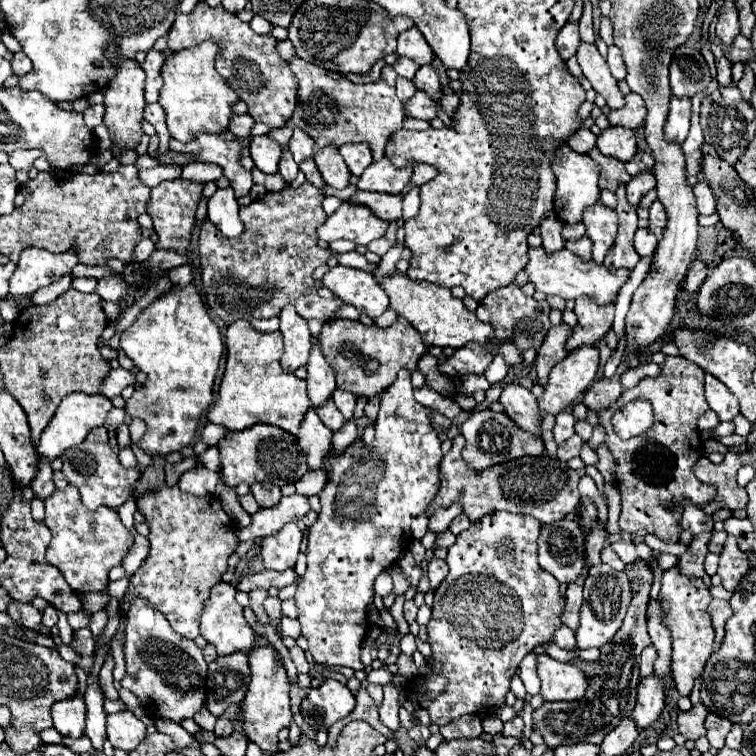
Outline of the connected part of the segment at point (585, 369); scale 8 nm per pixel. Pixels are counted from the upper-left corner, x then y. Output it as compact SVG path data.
M584 345L578 347L578 351L570 351L568 357L552 367L550 381L544 387L544 395L538 399L540 409L552 415L564 411L594 383L598 361L600 351L594 345Z

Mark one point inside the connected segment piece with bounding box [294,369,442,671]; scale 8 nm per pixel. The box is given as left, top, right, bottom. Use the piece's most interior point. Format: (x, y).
(373, 491)

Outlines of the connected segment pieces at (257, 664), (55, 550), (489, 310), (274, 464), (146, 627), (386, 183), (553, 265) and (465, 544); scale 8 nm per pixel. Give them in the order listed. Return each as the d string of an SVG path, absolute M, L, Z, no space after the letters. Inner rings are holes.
M254 645L250 651L250 669L252 681L246 691L242 719L244 719L244 735L258 743L266 755L274 755L278 749L278 733L284 727L292 725L292 711L290 711L290 681L286 675L286 667L276 659L278 651L274 645Z
M72 485L56 489L44 501L44 507L44 523L52 531L52 541L46 549L46 561L62 571L64 579L78 595L88 591L102 591L108 585L108 571L120 565L134 545L134 537L122 525L118 511L112 507L98 507L96 511L88 511L80 503L80 493Z
M508 285L508 287L500 287L492 293L486 295L486 299L482 299L478 303L476 315L480 321L490 323L492 327L496 327L496 339L512 339L512 343L516 343L516 347L520 351L526 349L540 349L540 343L544 343L548 331L550 331L550 319L548 319L550 307L546 301L534 301L532 297L524 295L522 289L518 285Z
M254 425L244 431L228 431L220 443L220 473L228 487L236 487L240 483L258 483L258 481L270 481L278 487L286 483L296 483L304 473L310 471L304 451L298 449L296 437L288 435L284 429L274 425Z
M132 599L132 607L128 609L124 655L126 675L122 685L132 691L154 717L180 723L182 719L194 719L194 715L204 709L204 679L208 665L202 657L202 649L194 641L172 631L168 619L146 599Z
M382 157L380 161L374 161L366 167L356 187L376 193L402 193L404 187L412 181L414 167L418 167L416 161L408 161L404 167L392 167L392 161Z
M544 247L528 249L528 265L524 267L524 273L528 275L528 281L536 287L536 291L542 291L544 295L558 295L562 299L576 299L580 295L590 295L600 305L610 303L630 275L630 271L626 271L626 269L608 271L604 265L600 265L596 261L584 263L578 255L574 255L568 249L546 253Z
M492 513L472 523L464 533L456 537L456 543L448 549L448 577L434 591L432 619L428 623L428 641L432 645L432 659L426 661L426 675L408 681L408 693L416 697L420 707L430 713L430 721L436 725L448 725L462 715L492 713L506 705L506 693L510 691L512 675L518 671L520 661L540 643L550 643L552 635L562 627L560 615L564 613L566 599L560 597L556 579L538 565L536 541L542 523L532 515ZM432 675L448 679L446 689L436 697L426 697L426 681Z

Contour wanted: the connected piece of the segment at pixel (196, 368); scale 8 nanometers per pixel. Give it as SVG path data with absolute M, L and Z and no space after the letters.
M176 285L156 297L120 335L120 349L148 375L142 391L134 391L126 401L126 413L146 421L146 433L138 445L148 455L168 455L190 445L200 417L212 403L214 379L224 353L220 327L210 319L196 285Z

